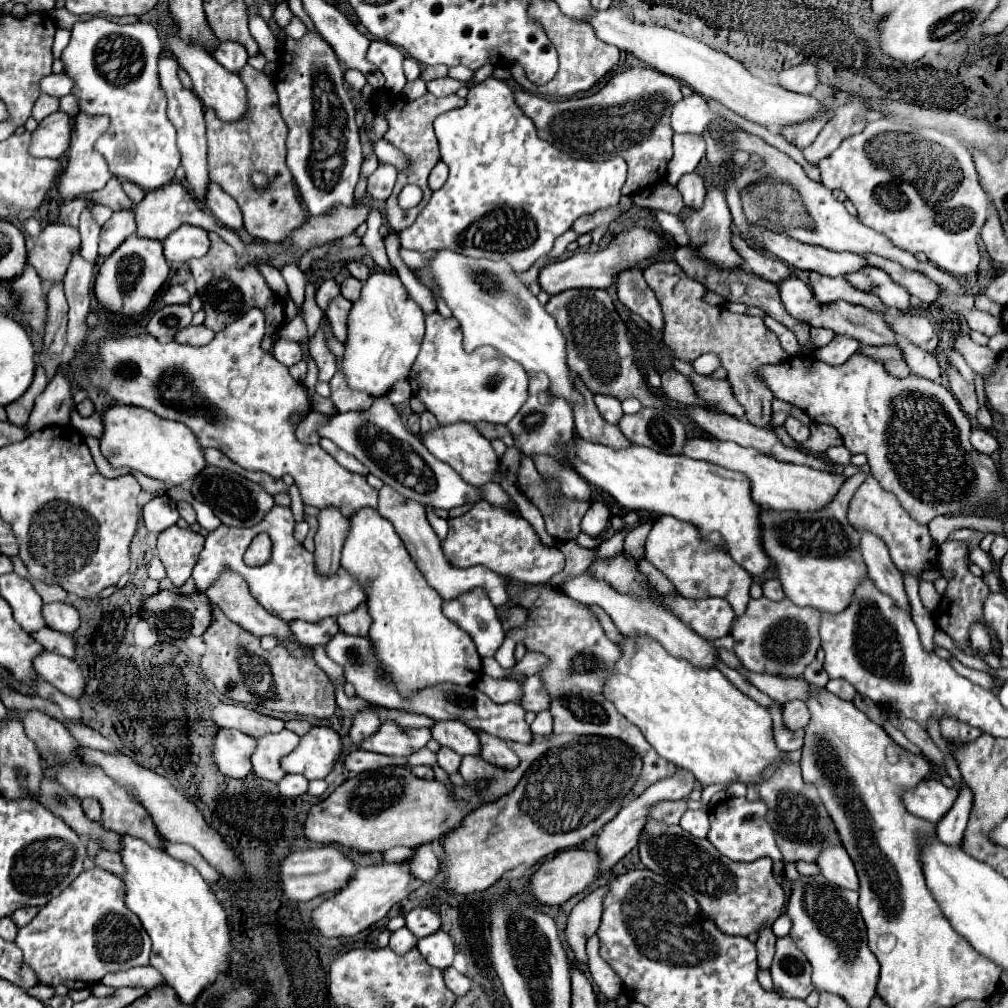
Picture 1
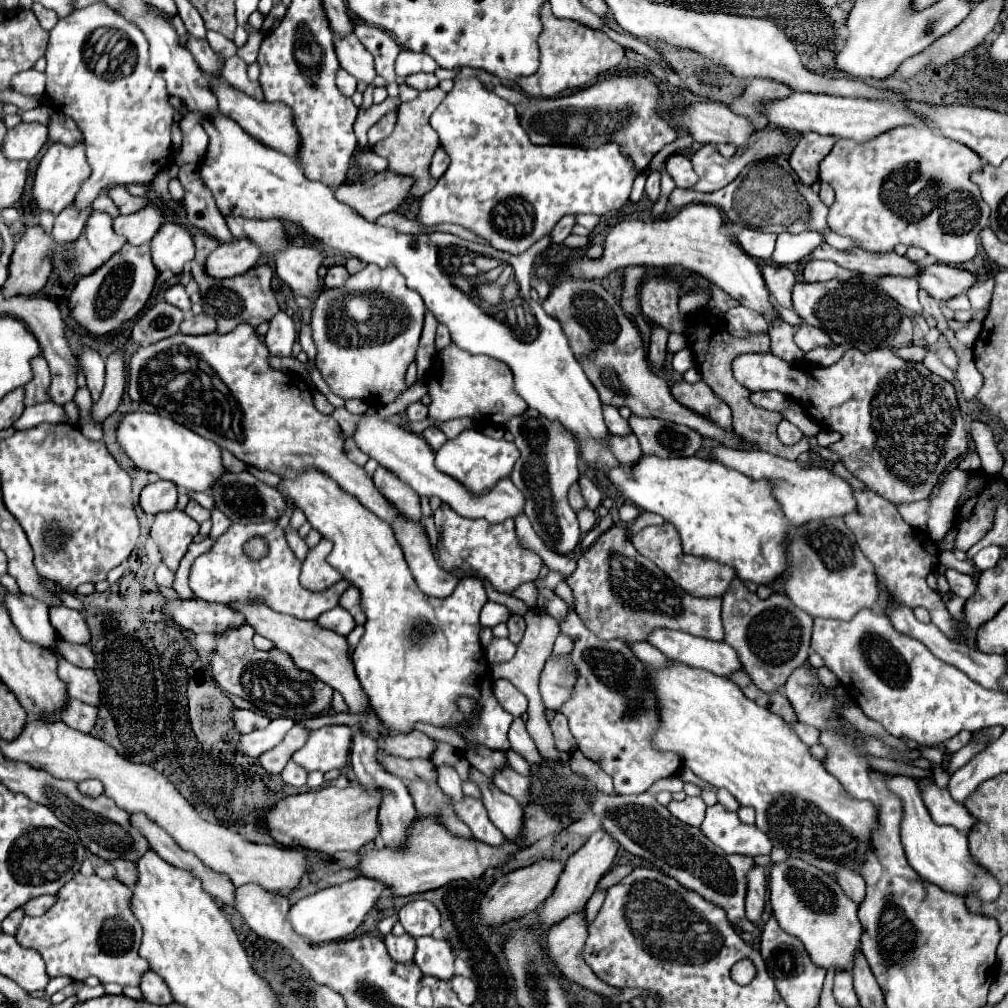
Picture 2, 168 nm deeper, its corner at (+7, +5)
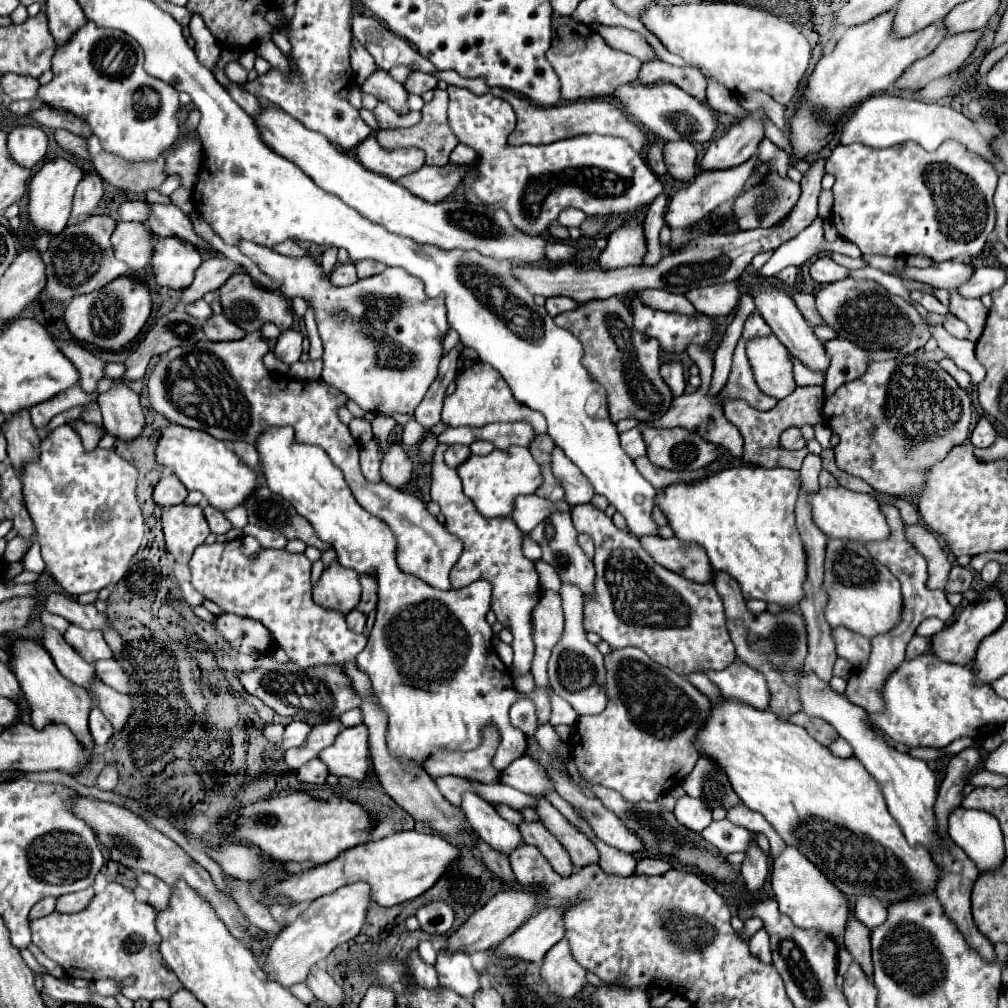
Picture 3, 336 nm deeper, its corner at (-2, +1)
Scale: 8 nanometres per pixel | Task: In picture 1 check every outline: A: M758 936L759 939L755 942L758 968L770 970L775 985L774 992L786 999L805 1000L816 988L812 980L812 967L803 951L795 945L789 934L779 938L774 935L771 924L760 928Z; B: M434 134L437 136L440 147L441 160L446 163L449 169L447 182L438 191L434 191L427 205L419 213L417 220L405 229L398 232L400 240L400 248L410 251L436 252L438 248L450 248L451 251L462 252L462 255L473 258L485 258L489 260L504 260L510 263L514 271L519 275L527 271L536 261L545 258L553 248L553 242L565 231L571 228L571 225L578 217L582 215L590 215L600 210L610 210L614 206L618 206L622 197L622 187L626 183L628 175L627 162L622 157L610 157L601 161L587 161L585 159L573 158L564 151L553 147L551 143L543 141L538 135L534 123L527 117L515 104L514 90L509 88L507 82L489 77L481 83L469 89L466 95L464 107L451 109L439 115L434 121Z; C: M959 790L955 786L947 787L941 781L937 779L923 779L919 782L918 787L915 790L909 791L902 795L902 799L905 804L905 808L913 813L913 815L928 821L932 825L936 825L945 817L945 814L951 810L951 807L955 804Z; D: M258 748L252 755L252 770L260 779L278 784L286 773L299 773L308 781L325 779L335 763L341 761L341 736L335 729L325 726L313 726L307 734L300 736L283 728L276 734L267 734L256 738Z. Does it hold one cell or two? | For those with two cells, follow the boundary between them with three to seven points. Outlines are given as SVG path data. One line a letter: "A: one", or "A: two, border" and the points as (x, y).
A: two, border (778, 938), (774, 942), (774, 953), (770, 962), (770, 969)
B: one
C: one
D: two, border (300, 736), (298, 744), (280, 762), (280, 766), (286, 772)

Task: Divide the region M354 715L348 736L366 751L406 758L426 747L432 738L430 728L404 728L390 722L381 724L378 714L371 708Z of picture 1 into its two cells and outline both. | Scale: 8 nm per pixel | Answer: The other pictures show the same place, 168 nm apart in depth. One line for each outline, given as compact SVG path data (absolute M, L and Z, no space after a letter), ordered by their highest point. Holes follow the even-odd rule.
M371 708L358 711L358 713L354 715L353 724L348 732L348 736L355 745L360 747L361 742L363 742L366 737L371 736L379 730L381 721L378 714Z
M385 722L374 734L366 737L359 748L381 755L406 758L426 747L431 738L430 728L404 728Z

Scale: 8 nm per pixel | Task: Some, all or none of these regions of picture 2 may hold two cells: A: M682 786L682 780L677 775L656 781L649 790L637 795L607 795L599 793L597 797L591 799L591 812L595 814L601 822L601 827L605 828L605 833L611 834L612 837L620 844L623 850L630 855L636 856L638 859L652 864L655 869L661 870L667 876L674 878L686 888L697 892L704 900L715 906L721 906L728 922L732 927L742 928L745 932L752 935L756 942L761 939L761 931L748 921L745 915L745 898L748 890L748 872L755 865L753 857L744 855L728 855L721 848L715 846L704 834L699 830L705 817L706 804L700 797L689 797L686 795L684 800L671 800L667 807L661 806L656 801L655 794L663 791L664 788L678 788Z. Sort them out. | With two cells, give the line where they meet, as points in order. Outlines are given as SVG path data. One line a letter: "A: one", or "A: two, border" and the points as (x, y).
A: two, border (667, 807), (676, 818), (689, 825), (698, 827)

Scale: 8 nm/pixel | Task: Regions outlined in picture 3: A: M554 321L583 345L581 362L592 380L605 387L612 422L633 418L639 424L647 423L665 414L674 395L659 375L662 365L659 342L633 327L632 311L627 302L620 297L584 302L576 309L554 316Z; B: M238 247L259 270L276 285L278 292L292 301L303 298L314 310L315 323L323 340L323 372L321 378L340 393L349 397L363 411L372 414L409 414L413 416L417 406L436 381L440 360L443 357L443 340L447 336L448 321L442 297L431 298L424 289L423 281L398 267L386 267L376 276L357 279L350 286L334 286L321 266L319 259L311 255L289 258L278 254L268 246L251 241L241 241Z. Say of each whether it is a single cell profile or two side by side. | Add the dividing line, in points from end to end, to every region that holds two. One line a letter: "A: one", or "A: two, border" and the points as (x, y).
A: one
B: one

